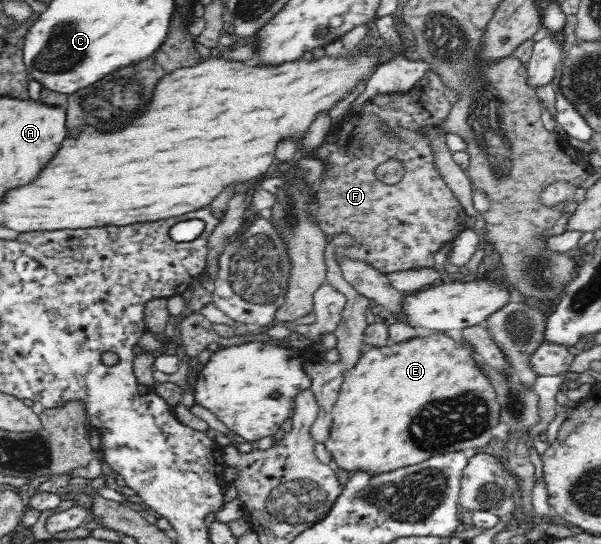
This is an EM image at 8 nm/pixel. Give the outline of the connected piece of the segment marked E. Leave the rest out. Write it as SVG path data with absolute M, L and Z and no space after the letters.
M447 332L415 336L387 346L367 346L352 368L344 373L331 413L333 423L329 439L324 444L326 451L332 453L332 459L339 467L349 472L367 470L376 474L417 465L432 455L461 450L472 453L477 447L487 445L493 439L491 429L500 422L501 406L495 386L483 372L475 353L465 339L457 341Z

